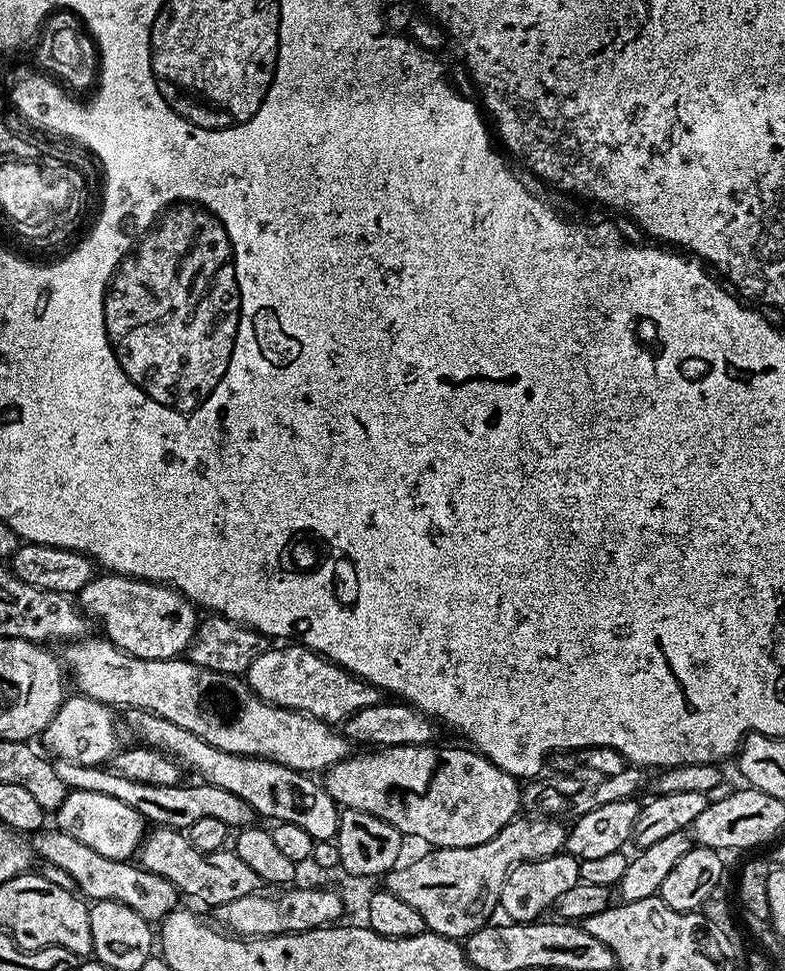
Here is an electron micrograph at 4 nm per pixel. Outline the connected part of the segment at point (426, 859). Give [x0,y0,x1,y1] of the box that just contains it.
[383,814,569,941]

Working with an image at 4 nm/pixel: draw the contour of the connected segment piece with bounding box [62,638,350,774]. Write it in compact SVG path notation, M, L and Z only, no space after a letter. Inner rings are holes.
M92 639L63 645L62 664L70 677L71 687L73 684L76 687L73 689L79 695L94 698L113 710L128 708L127 710L149 712L158 718L166 718L166 722L174 722L174 726L182 726L182 730L190 730L190 734L198 734L202 742L210 742L210 746L223 752L239 756L271 758L276 764L299 772L323 774L340 760L347 760L350 755L350 741L343 731L337 730L324 720L314 718L308 712L295 712L289 708L279 708L266 703L262 698L258 698L258 694L252 692L247 679L203 668L192 664L186 658L175 660L134 658L120 648L115 648L108 640Z

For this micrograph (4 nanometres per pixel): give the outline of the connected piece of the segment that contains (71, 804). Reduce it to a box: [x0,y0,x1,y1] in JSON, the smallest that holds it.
[54,790,146,861]

